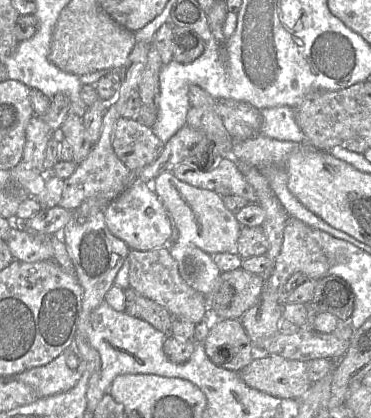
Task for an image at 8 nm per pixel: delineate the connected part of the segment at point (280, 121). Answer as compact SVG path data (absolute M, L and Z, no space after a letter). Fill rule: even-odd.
M272 107L260 110L262 123L259 134L280 140L305 143L305 136L296 123L290 107Z

